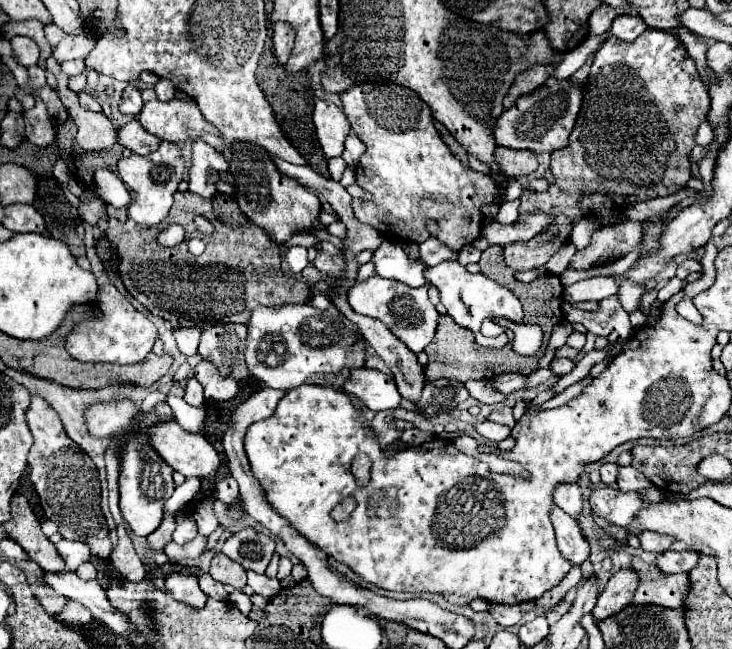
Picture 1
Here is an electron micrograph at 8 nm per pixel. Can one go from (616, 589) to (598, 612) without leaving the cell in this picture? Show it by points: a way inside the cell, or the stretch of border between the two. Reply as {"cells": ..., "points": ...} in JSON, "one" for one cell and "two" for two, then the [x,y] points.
{"cells":"one","points":[[607,596],[607,612]]}

